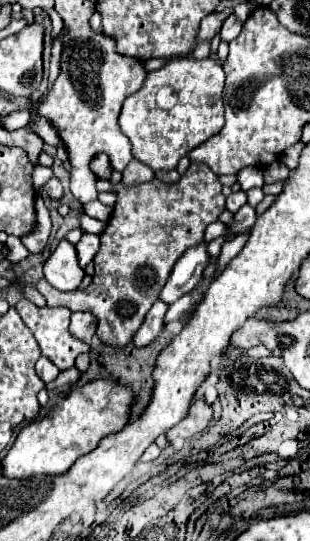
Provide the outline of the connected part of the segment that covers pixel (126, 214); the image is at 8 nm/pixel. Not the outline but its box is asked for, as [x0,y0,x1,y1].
[38,164,226,348]

